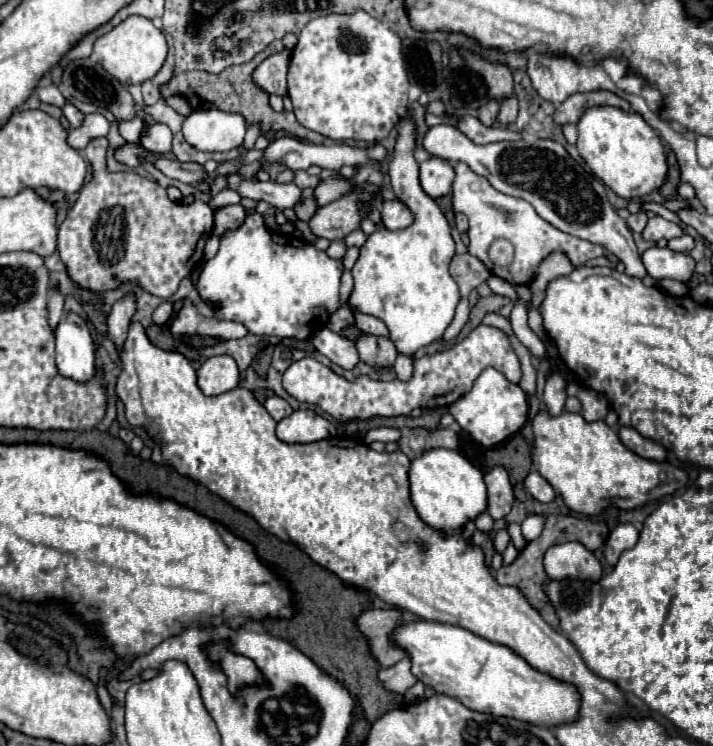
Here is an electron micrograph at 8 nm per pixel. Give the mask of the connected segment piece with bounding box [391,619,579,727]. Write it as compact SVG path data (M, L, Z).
M425 619L401 621L391 633L391 641L409 655L411 673L421 683L435 689L435 693L455 697L473 711L515 717L545 727L569 723L577 717L579 693L573 685L539 673L509 647L491 643L463 627Z

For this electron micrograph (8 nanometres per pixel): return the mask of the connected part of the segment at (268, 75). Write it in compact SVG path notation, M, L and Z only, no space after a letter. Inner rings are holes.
M285 49L277 55L267 57L253 73L255 83L265 89L267 93L275 93L275 95L287 95L287 67L289 67L289 55L291 51Z

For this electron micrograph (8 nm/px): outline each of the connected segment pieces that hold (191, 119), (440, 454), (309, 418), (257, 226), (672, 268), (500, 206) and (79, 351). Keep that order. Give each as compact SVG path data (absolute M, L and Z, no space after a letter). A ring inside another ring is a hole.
M207 109L207 111L193 111L183 123L183 135L189 145L199 151L229 151L241 147L245 137L247 123L239 113L223 113L221 109Z
M429 449L427 453L415 457L409 467L409 483L411 501L419 517L447 535L457 533L467 521L487 509L483 473L453 449Z
M311 409L293 411L277 423L277 437L285 443L313 443L335 437L335 433L335 425Z
M251 213L245 223L221 235L219 251L209 259L199 275L197 289L203 301L207 301L217 319L237 321L247 327L253 335L277 335L307 339L317 329L325 325L325 311L331 315L339 307L339 277L343 273L343 263L327 257L325 251L315 249L311 243L297 239L293 235L283 235L279 231L269 231L259 213Z
M649 247L643 253L643 265L645 265L647 273L657 281L675 279L681 283L689 283L693 277L693 271L695 271L695 261L689 255L671 251L667 247L663 247L663 249Z
M455 163L455 173L457 173L457 177L453 181L453 191L451 191L453 193L453 209L455 209L455 213L463 213L469 219L469 231L467 231L469 247L467 249L471 255L481 259L493 275L503 277L505 281L509 281L513 285L527 285L533 281L539 263L553 251L567 253L575 267L581 267L589 259L601 257L605 253L605 249L601 245L593 245L589 241L583 241L579 237L573 237L569 233L555 229L551 223L541 219L527 201L497 191L485 177L473 173L467 167L467 163ZM501 237L511 241L515 247L515 259L509 267L497 267L487 257L489 245Z
M69 313L57 327L57 373L87 383L95 377L95 347L87 323Z

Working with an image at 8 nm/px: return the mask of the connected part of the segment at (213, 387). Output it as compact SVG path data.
M217 355L207 359L201 369L197 371L199 387L205 395L221 395L239 385L239 369L233 357Z

